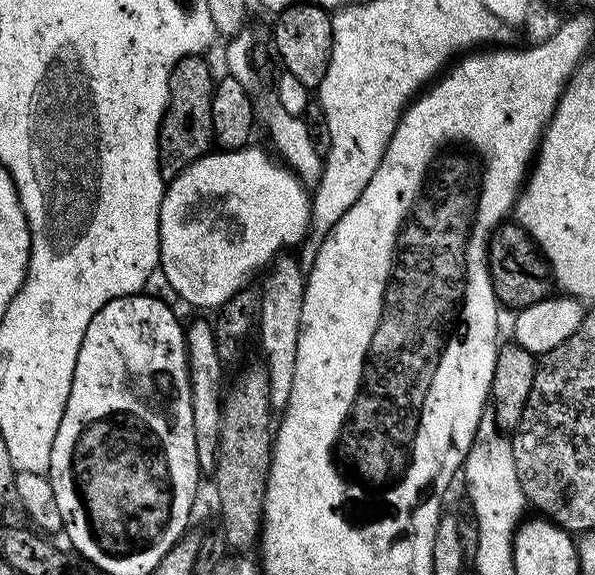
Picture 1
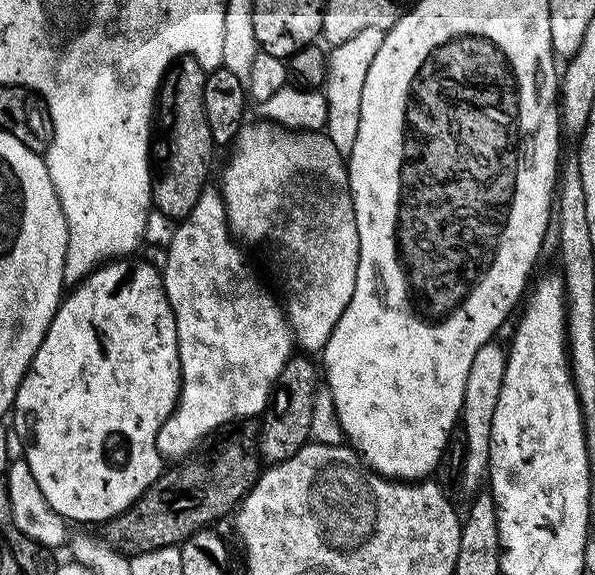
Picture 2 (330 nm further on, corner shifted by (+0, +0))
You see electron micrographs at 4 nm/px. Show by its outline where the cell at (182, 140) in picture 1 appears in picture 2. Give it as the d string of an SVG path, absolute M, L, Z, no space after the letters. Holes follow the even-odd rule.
M193 56L173 60L160 82L158 107L154 112L154 139L150 144L152 208L175 222L183 221L190 210L194 210L194 202L198 202L206 190L204 182L212 168L214 145L202 98L205 86L206 70Z

